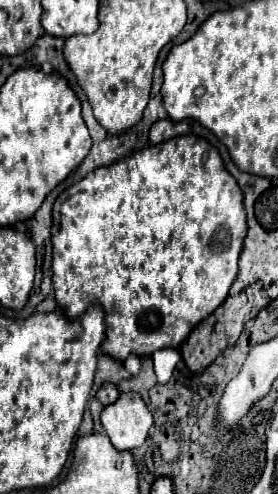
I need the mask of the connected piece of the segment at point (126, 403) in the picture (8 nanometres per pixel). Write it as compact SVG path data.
M125 392L117 402L105 406L101 422L117 450L141 446L149 436L149 428L155 424L151 410L137 392Z

